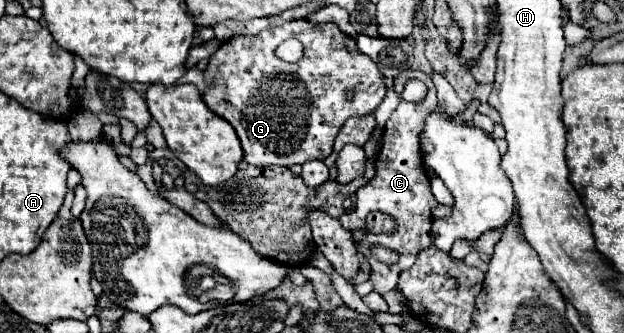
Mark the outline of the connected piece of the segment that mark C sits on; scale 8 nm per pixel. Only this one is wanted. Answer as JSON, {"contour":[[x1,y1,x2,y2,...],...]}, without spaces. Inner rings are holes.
{"contour":[[405,70,403,74,399,74,399,78,395,78,395,88,403,88,405,82,409,78,419,78,421,82,427,84,427,96,421,102,401,102,397,106,397,110,391,114,391,118,385,124,385,134,383,134,383,144,379,150,379,156,375,160,377,172,375,178,369,180,365,186,361,186,355,192,357,198,357,208,353,214,343,214,339,218,341,226,347,232,355,232,355,230,365,230,365,218,369,212,379,210,379,212,389,212,391,216,395,216,397,224,399,224,399,232,393,236,385,236,385,234,373,234,373,232,365,232,363,240,357,242,357,250,367,256,369,264,371,264,371,282,373,288,379,294,385,294,389,290,395,288,397,278,403,270,411,268,415,264,419,252,427,246,431,246,431,212,433,208,439,206,439,202,435,200,435,196,431,194,431,182,423,170,423,160,421,160,421,150,419,150,419,134,421,134,421,126,423,126,423,118,427,114,427,110,431,106,435,106,437,96,435,96,435,86,431,82,431,76,419,70],[373,244,381,244,387,246,391,250,395,250,399,254,399,262,397,264,381,264,375,258,369,256,369,246]]}

